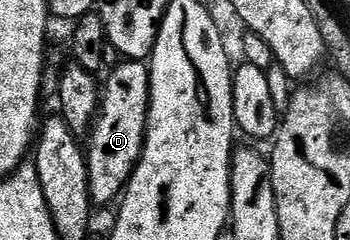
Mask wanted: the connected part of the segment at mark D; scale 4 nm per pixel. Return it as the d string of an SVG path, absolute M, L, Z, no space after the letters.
M119 61L106 75L107 80L104 78L101 83L99 113L89 132L91 148L88 146L85 151L88 193L96 208L106 203L114 204L131 180L143 155L143 143L147 140L147 114L151 108L151 72L146 62Z

